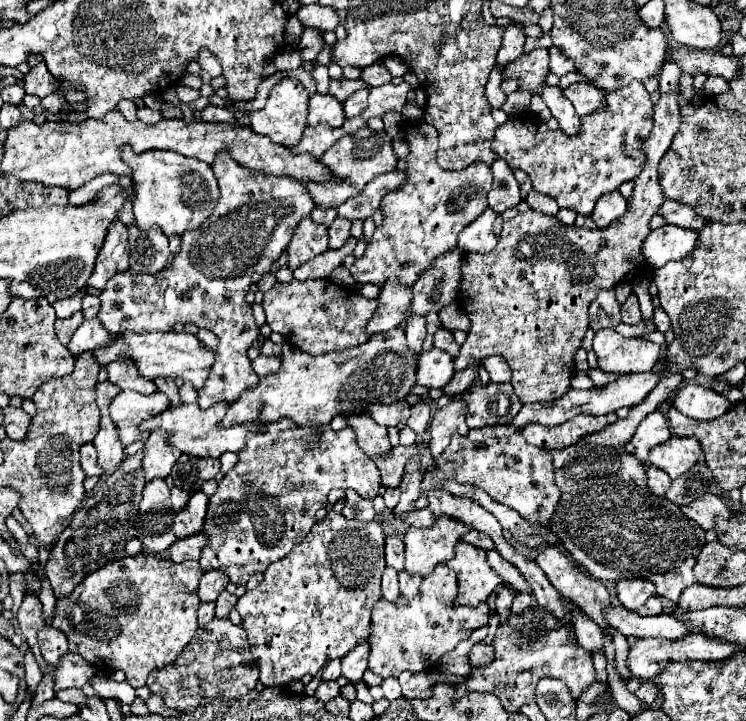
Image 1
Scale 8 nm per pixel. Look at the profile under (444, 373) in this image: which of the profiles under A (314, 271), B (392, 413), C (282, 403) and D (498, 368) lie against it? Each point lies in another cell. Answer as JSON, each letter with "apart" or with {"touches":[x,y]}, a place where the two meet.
{"A":"apart","B":"apart","C":{"touches":[414,370]},"D":"apart"}

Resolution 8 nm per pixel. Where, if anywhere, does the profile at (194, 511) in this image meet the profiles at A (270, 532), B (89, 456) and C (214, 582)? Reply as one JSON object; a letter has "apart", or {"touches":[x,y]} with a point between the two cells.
{"A":{"touches":[204,515]},"B":"apart","C":"apart"}

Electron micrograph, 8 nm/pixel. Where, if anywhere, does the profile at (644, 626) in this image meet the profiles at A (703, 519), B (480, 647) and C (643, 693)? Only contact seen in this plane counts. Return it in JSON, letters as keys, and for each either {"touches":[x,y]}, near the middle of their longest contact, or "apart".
{"A":"apart","B":"apart","C":"apart"}

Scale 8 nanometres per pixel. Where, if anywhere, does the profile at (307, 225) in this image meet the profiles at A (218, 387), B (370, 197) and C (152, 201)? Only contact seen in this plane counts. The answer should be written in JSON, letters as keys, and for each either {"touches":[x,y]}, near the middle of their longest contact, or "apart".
{"A":{"touches":[293,231]},"B":"apart","C":"apart"}

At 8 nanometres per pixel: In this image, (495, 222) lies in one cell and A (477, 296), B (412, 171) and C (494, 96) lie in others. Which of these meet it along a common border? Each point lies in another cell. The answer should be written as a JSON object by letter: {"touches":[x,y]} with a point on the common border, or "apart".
{"A":{"touches":[492,249]},"B":{"touches":[470,223]},"C":"apart"}

